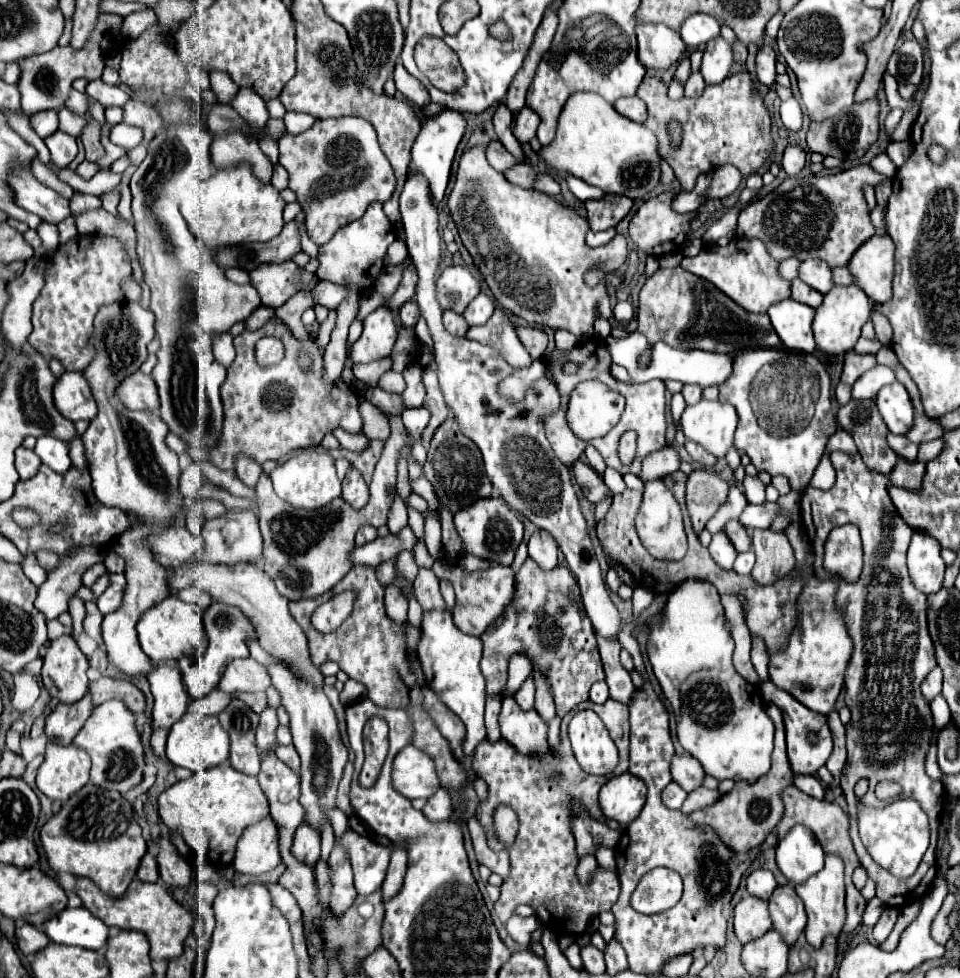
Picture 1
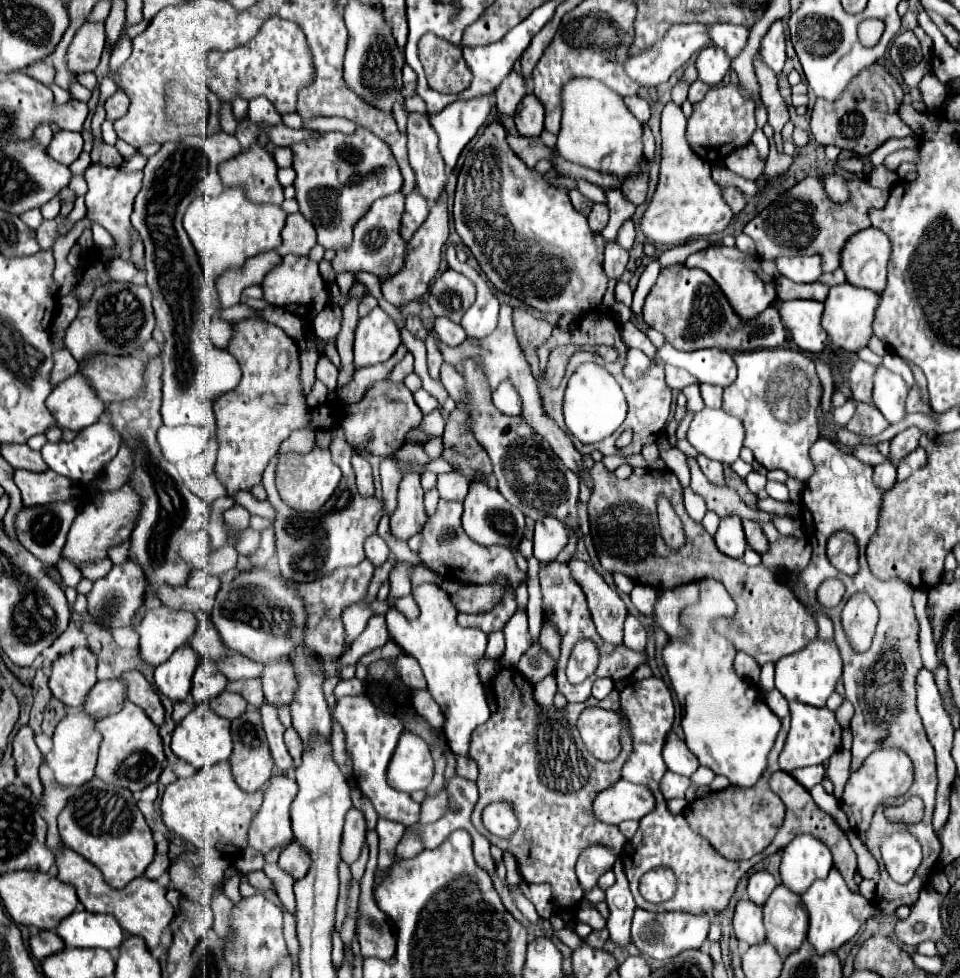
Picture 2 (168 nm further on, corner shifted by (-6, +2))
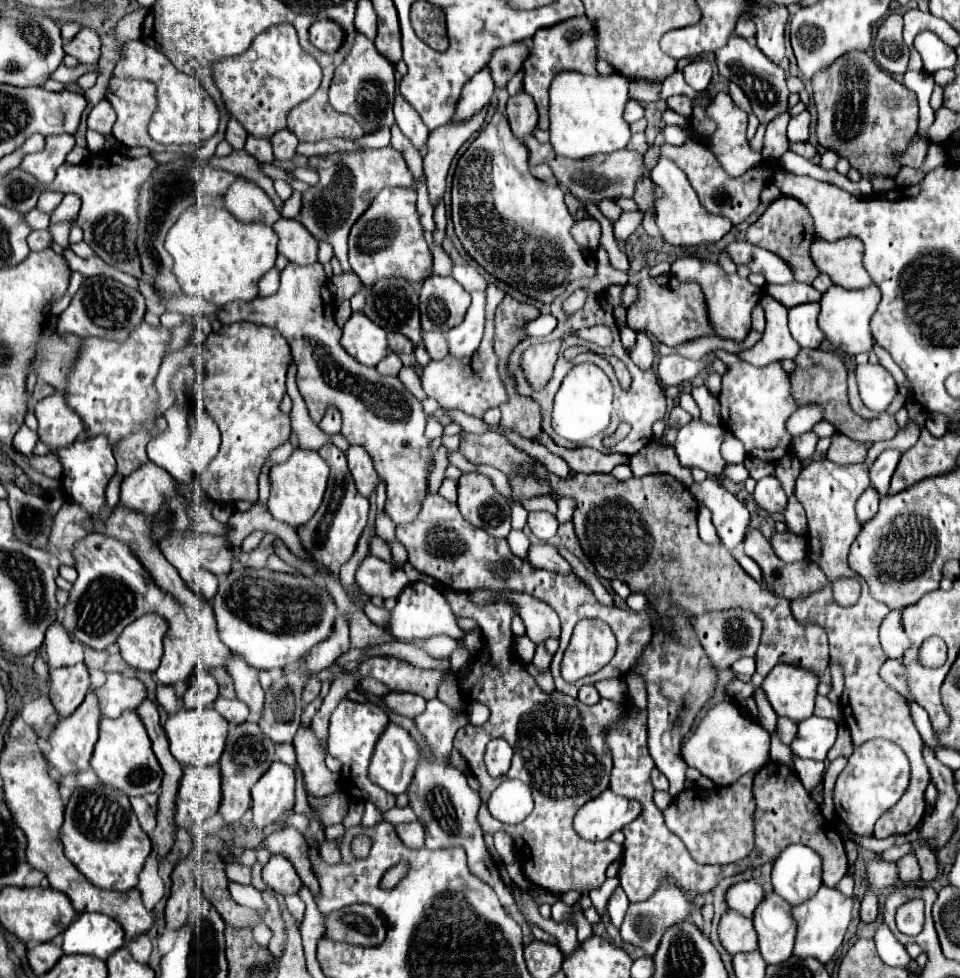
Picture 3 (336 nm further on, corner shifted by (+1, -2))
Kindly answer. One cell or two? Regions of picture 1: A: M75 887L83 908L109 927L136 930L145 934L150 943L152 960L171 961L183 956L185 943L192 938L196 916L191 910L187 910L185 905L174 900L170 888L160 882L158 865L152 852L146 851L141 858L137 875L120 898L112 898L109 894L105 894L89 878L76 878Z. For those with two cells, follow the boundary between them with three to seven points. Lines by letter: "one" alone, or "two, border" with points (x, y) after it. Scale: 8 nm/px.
A: two, border (135, 876), (141, 881), (159, 882)

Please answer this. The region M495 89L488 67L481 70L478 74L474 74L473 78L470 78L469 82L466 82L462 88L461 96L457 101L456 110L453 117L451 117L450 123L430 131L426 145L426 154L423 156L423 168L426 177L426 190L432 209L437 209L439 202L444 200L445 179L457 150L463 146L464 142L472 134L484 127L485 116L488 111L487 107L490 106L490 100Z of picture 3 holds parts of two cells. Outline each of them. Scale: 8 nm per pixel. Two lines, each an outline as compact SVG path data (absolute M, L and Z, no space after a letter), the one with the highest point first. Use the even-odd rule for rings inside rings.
M488 67L474 74L462 88L461 96L457 101L456 110L450 123L470 120L483 109L490 106L495 86Z
M483 109L470 120L447 123L430 131L426 154L423 156L423 168L426 177L426 190L432 209L437 209L439 202L444 200L445 179L457 150L472 134L484 127L487 111L487 109Z

